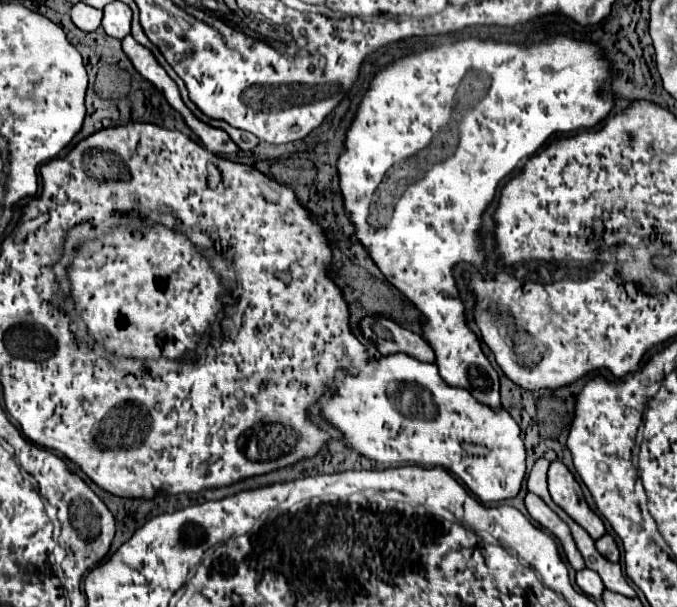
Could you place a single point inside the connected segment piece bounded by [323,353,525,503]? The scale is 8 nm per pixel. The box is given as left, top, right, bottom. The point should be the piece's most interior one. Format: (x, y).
(398, 412)

